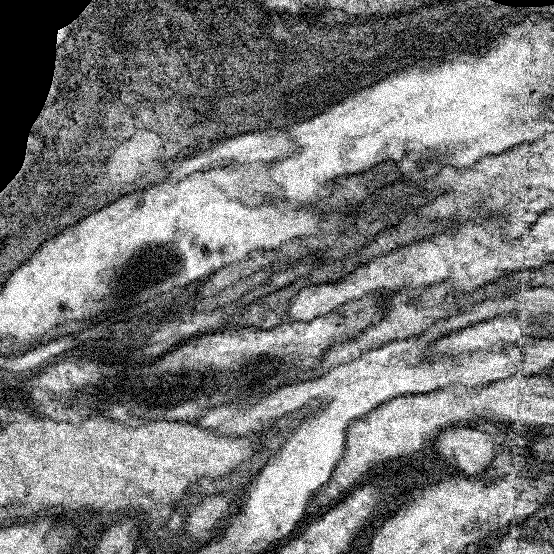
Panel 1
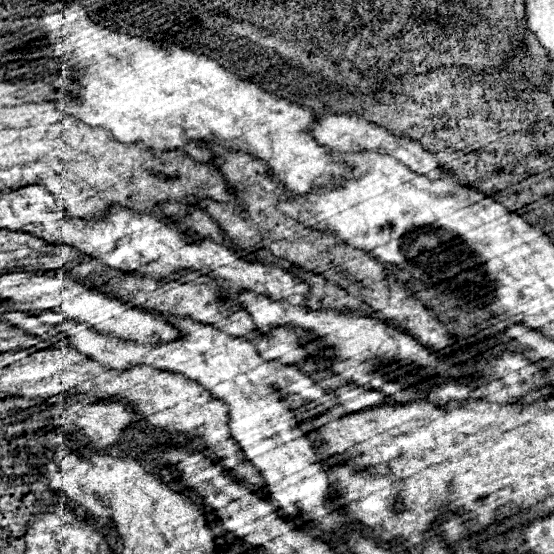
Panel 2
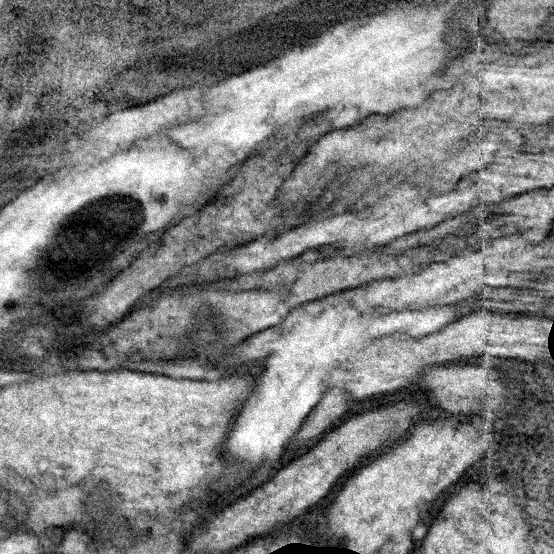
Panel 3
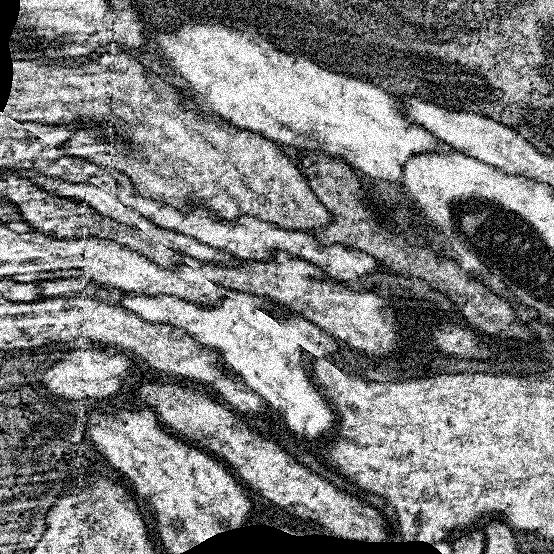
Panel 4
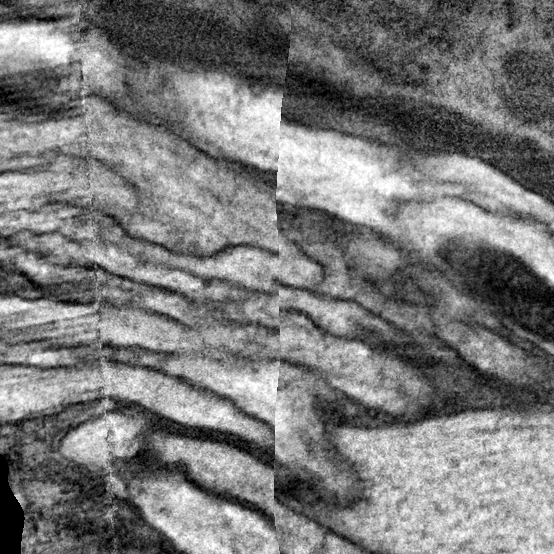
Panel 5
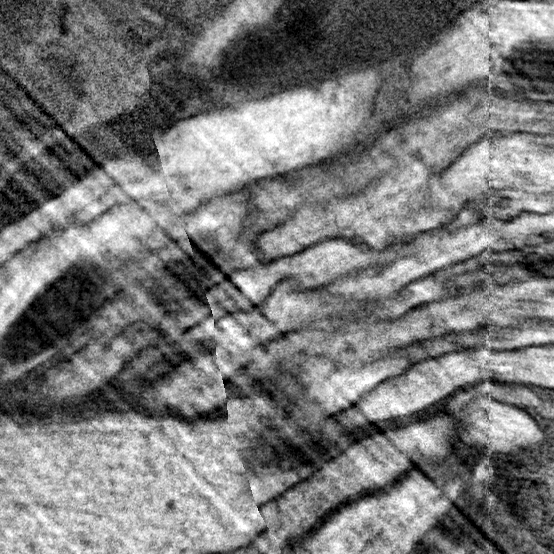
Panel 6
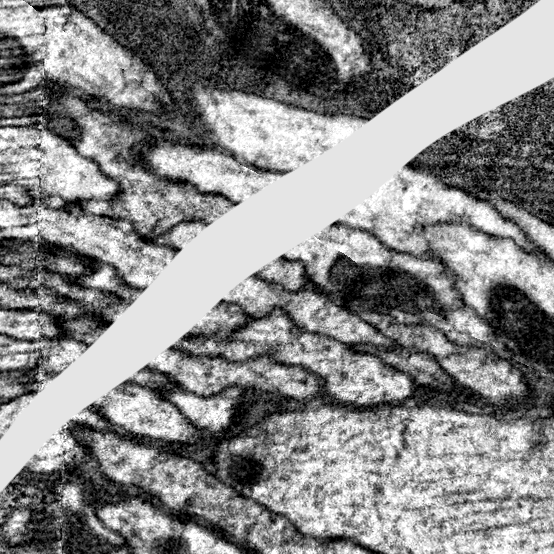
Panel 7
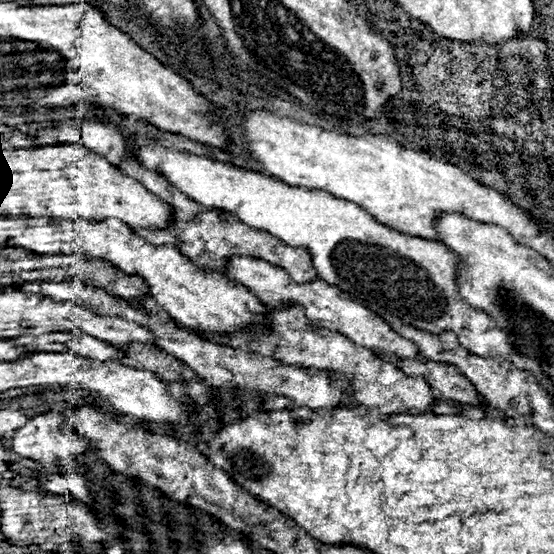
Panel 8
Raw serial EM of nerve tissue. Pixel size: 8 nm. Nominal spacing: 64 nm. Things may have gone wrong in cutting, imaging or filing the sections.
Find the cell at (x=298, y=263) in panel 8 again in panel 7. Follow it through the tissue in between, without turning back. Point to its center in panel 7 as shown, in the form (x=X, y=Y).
(x=155, y=206)

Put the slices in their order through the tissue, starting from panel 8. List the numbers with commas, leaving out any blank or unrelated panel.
8, 7, 6, 5, 4, 3, 2, 1

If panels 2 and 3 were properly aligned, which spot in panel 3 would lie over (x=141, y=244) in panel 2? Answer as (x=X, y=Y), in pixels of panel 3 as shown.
(x=402, y=207)

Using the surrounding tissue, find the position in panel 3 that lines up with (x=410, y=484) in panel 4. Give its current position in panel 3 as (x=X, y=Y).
(x=157, y=501)

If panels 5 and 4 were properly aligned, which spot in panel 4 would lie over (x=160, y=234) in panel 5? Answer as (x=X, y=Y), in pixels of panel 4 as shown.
(x=176, y=198)

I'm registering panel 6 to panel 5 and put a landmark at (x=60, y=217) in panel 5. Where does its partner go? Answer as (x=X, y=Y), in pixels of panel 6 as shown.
(x=520, y=198)

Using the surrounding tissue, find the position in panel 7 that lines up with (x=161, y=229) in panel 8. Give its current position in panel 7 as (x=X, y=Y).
(x=121, y=206)

